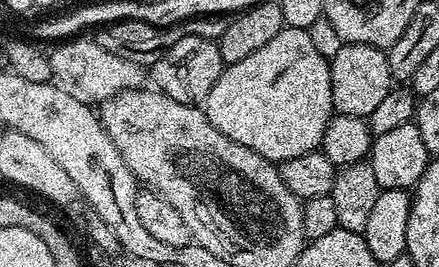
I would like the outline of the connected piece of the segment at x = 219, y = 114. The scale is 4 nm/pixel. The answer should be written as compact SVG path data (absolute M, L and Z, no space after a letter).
M285 26L265 47L259 48L244 60L225 65L222 76L218 76L218 84L210 88L210 96L203 102L202 109L210 124L214 124L222 136L230 136L230 140L258 152L258 156L273 164L302 156L319 147L326 132L326 124L334 113L328 63L329 59L314 48L307 30Z

